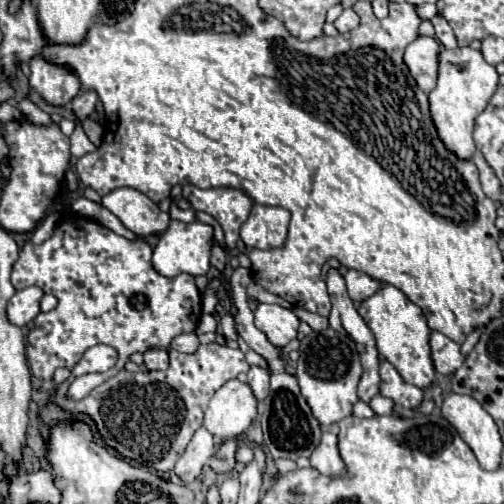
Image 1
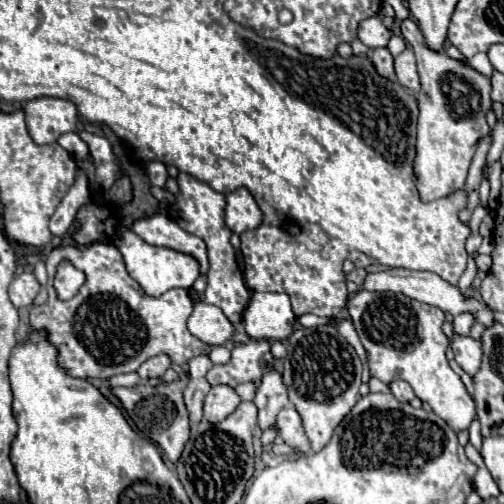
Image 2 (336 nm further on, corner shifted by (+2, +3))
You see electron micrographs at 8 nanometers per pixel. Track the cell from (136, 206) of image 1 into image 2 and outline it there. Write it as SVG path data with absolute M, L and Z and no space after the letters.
M152 215L152 217L142 217L136 219L130 227L138 237L142 237L150 245L160 245L160 247L170 247L174 251L184 251L200 263L200 271L208 271L208 255L206 255L206 245L200 237L184 231L174 219L168 215Z

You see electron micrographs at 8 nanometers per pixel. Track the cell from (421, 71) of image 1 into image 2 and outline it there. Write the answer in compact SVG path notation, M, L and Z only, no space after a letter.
M404 49L396 59L394 59L394 69L398 81L408 89L408 91L418 91L420 89L420 79L416 71L416 59L412 49Z

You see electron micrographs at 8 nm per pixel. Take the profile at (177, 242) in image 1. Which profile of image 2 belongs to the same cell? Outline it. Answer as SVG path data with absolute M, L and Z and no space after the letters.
M124 231L120 235L120 239L116 241L116 245L120 247L120 251L124 255L126 269L130 273L130 277L136 279L140 283L140 287L152 297L160 297L162 293L166 293L168 289L174 289L174 287L190 289L200 275L200 263L192 255L174 251L168 247L148 245L146 241L136 237L136 233L132 233L132 231Z

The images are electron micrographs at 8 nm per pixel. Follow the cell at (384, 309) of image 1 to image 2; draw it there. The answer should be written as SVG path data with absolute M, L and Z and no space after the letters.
M358 291L348 299L348 313L364 349L368 351L372 377L384 383L392 383L396 379L408 381L416 397L428 403L454 431L468 429L470 421L476 417L476 409L464 383L446 361L448 337L442 331L446 321L442 309L412 301L402 293Z

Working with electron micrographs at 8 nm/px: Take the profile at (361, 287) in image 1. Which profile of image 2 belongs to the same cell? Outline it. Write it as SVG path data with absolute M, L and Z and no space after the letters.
M386 269L386 271L378 271L378 273L368 273L364 283L362 283L362 289L366 291L372 291L372 293L380 293L380 291L392 291L392 293L404 293L408 295L410 299L416 299L416 301L422 301L422 303L428 303L428 305L434 305L434 307L440 307L442 311L446 313L452 313L452 315L458 315L458 313L472 313L476 317L476 321L480 321L482 325L492 325L494 317L492 317L492 311L488 307L482 307L476 299L466 299L458 287L452 287L450 283L446 283L440 275L436 273L430 273L430 271L410 271L410 269Z

